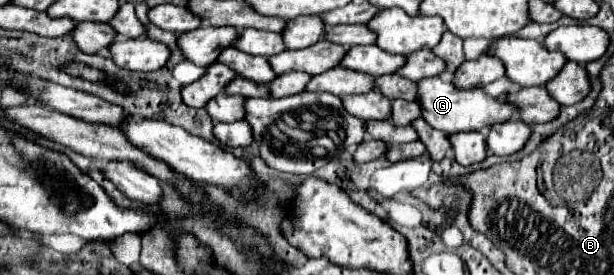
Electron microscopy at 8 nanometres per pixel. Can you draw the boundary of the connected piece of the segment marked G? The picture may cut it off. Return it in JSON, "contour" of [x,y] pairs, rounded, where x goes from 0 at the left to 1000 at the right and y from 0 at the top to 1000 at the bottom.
{"contour":[[[715,276],[712,284],[686,284],[686,298],[679,298],[679,371],[686,378],[686,422],[705,465],[712,465],[725,487],[738,487],[738,480],[751,480],[751,473],[757,473],[757,480],[783,473],[783,465],[796,465],[803,451],[842,429],[839,385],[816,371],[813,356],[800,356],[800,349],[787,342],[783,320],[744,327],[735,298],[721,298]]]}

